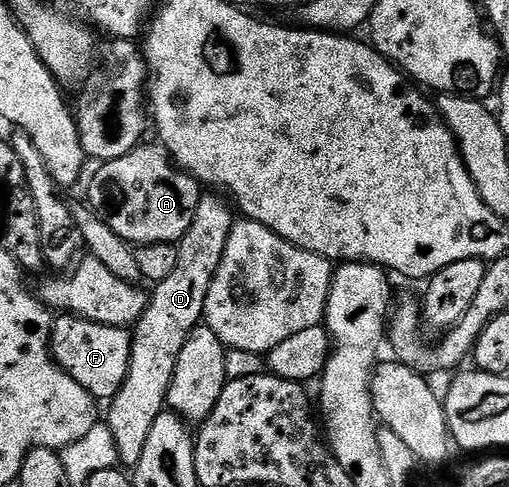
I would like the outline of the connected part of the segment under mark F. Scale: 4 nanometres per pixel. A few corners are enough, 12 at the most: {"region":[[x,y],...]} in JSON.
{"region":[[62,314],[55,364],[95,401],[124,386],[129,328]]}

